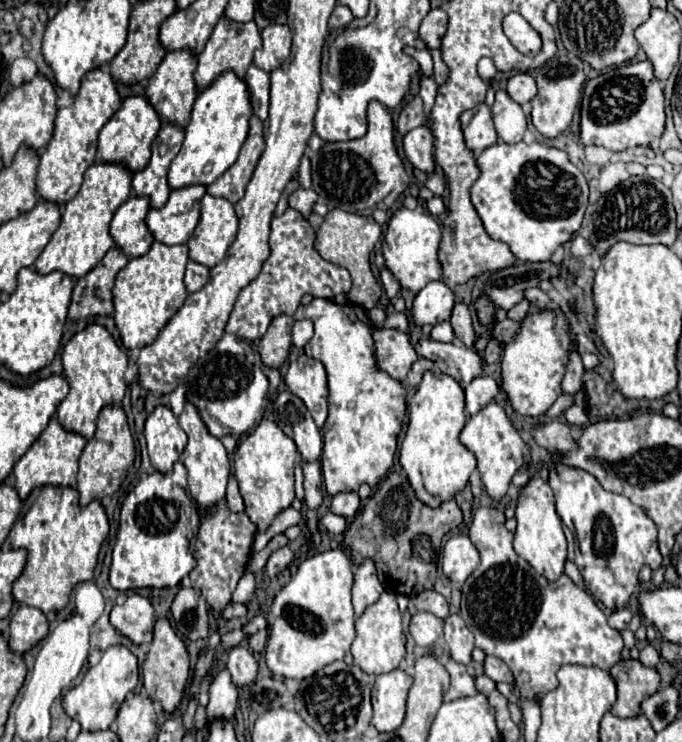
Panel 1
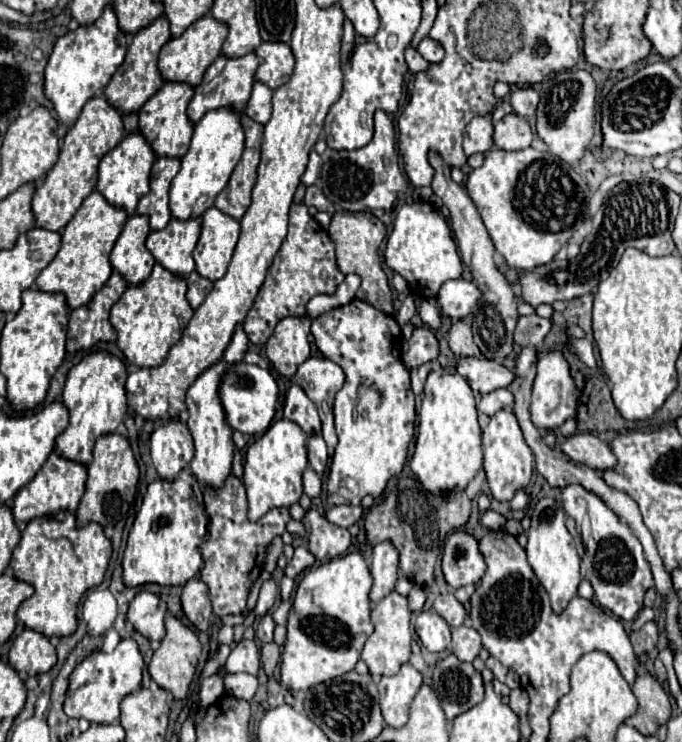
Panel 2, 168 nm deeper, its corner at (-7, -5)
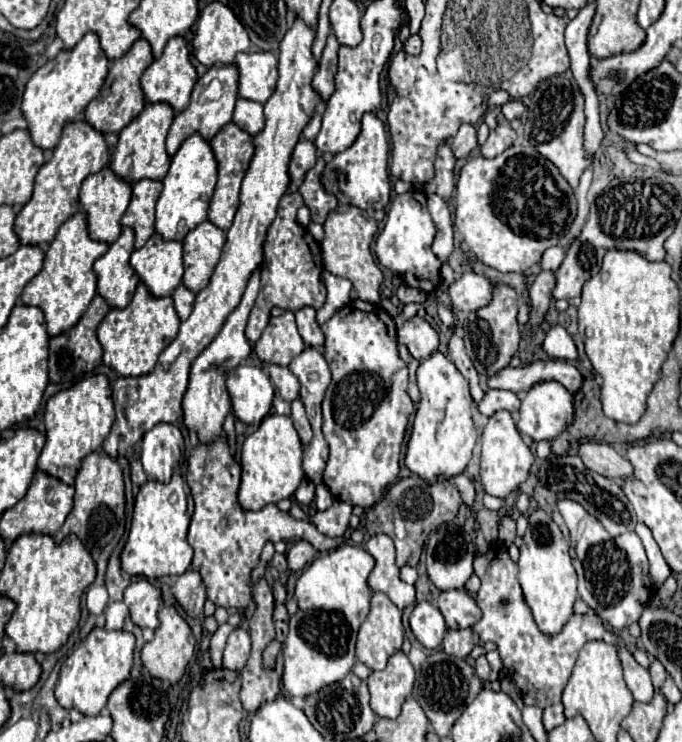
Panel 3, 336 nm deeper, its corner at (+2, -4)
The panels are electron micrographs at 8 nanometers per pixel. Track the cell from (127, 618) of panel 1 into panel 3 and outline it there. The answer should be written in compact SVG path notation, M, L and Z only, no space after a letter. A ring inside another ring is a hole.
M145 578L131 582L125 588L123 600L129 606L131 620L137 626L153 628L153 630L159 626L157 610L159 610L159 604L161 604L161 590L157 590L151 582L147 582Z

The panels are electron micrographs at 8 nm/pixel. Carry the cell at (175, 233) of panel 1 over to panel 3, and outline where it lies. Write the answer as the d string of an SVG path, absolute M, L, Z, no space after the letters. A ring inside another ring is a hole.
M153 234L143 248L131 254L131 268L151 296L171 296L183 276L181 254L181 242L165 242L159 234Z

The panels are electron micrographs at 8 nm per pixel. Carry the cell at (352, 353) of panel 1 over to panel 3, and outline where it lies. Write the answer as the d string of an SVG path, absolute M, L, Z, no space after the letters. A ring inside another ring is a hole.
M353 300L335 312L321 330L325 334L325 360L333 374L323 398L323 436L329 444L323 482L337 500L371 508L399 476L401 444L413 412L413 402L407 394L407 364L401 360L397 350L395 320L377 304Z

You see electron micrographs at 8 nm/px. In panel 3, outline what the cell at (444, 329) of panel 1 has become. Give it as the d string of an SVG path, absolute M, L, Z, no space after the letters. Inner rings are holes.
M407 304L407 306L403 308L403 312L394 318L397 328L401 327L401 324L403 324L405 320L411 320L411 318L413 318L415 314L419 314L419 312L421 312L421 306L419 306L419 304Z

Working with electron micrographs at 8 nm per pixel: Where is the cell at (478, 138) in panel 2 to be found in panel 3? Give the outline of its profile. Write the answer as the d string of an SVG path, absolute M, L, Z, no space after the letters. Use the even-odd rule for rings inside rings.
M463 124L457 132L457 136L453 138L451 142L451 148L453 148L453 154L457 158L467 158L471 154L473 148L477 148L477 132L471 124Z

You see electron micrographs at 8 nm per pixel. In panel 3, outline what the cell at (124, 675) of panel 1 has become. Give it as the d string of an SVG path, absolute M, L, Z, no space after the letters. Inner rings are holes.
M93 628L85 642L65 660L59 682L55 688L57 702L71 710L79 710L81 714L95 716L99 714L109 694L129 678L133 666L133 650L135 650L135 636L125 630L107 630L107 628Z

